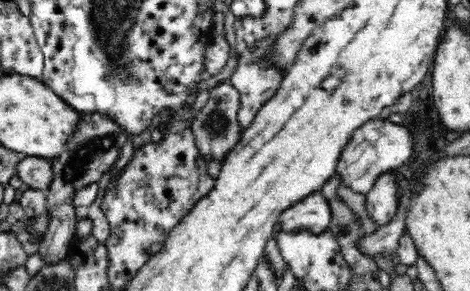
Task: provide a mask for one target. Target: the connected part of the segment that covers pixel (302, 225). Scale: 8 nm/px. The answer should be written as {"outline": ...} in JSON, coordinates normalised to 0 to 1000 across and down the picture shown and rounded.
{"outline":[[[679,660],[643,684],[636,701],[602,725],[589,763],[606,801],[664,797],[691,801],[704,753],[698,684]]]}

